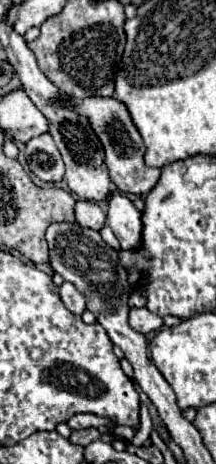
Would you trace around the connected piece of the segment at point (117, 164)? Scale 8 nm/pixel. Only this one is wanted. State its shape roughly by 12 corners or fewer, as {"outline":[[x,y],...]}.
{"outline":[[115,97],[75,101],[105,147],[109,177],[123,193],[147,195],[161,169]]}

